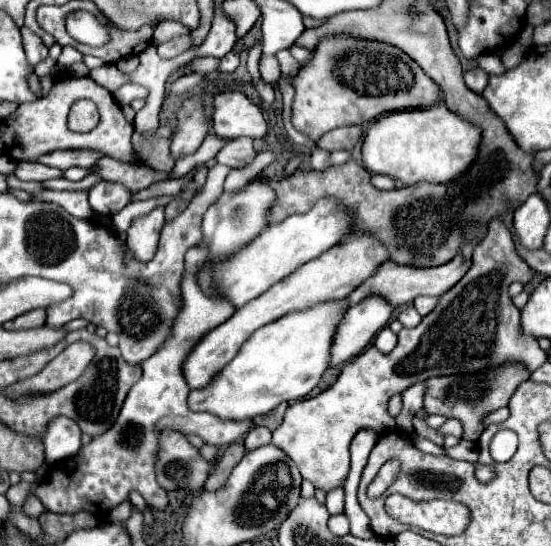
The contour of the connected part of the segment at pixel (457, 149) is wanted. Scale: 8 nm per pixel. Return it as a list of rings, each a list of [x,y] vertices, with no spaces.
[[[440,99],[426,109],[396,111],[376,119],[362,141],[362,157],[370,173],[388,175],[402,185],[416,185],[420,181],[450,183],[450,179],[464,175],[476,161],[480,137],[480,127],[452,113]]]

